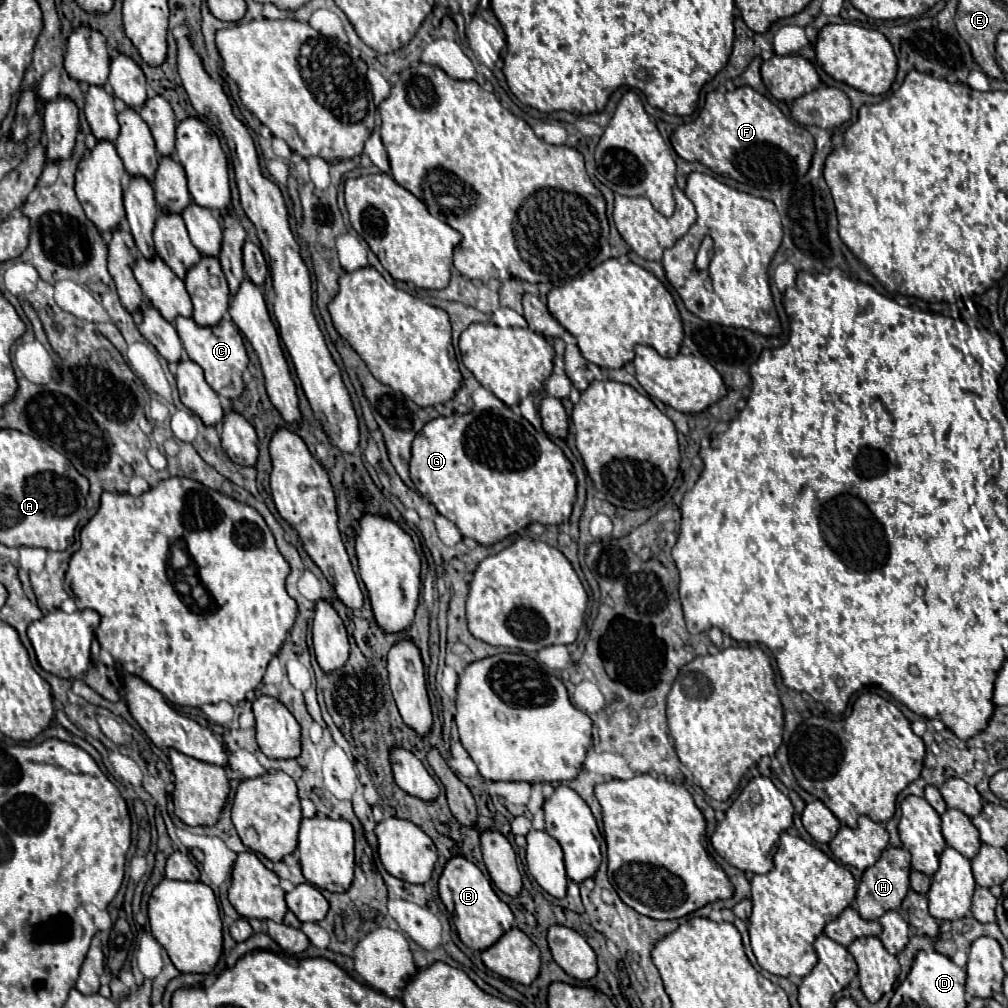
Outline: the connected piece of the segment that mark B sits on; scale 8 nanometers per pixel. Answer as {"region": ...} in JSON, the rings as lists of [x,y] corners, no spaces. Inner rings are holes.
{"region":[[[453,856],[445,864],[439,878],[439,896],[455,922],[461,942],[473,950],[489,948],[515,924],[511,908],[495,894],[491,882],[483,876],[483,872],[475,864],[471,864],[471,860],[463,860],[463,856]]]}

